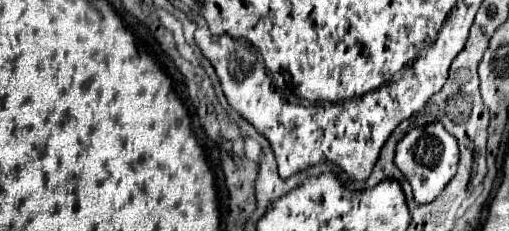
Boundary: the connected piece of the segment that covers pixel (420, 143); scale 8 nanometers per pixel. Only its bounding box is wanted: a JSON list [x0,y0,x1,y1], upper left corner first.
[394,122,458,204]

